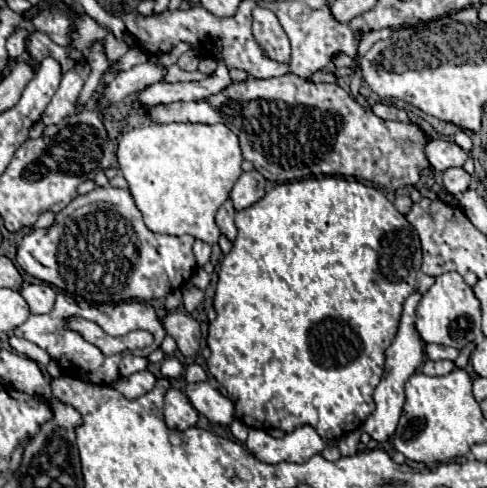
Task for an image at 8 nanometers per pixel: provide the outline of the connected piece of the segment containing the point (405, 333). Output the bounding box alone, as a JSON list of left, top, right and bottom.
[362,291,424,441]

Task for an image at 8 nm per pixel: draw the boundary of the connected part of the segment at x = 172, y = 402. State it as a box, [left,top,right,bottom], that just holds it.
[164,389,198,431]

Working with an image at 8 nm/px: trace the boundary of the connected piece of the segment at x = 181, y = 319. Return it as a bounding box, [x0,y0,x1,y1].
[162,311,202,357]

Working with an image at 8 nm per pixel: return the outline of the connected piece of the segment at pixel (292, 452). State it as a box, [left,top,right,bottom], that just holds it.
[246,425,326,465]

